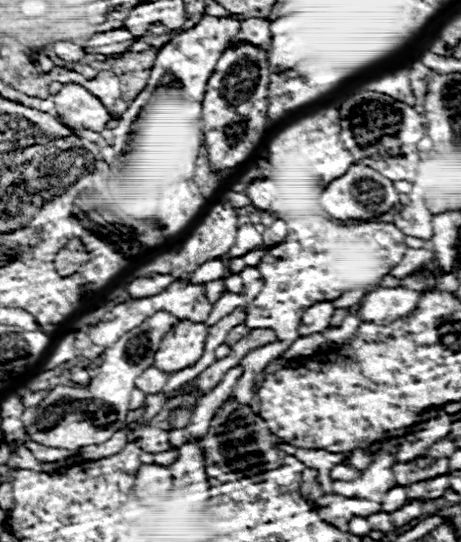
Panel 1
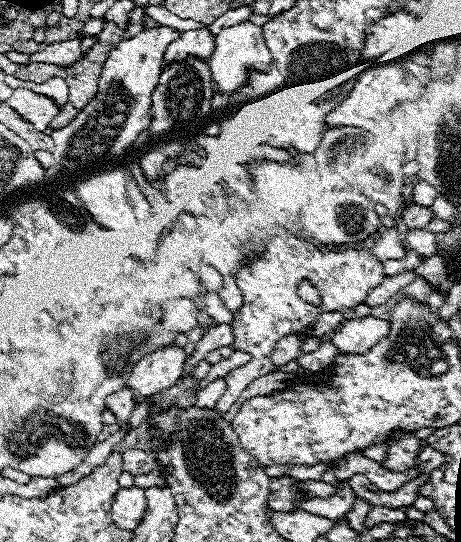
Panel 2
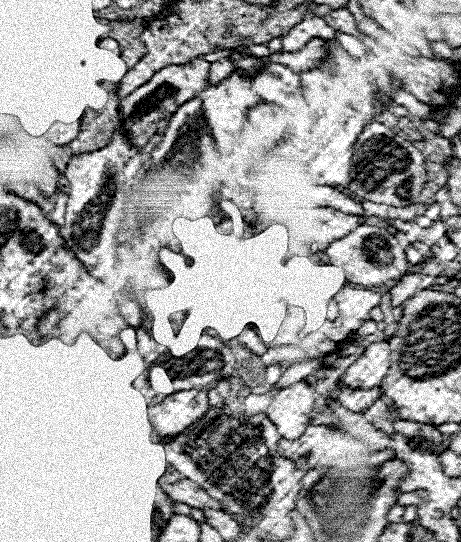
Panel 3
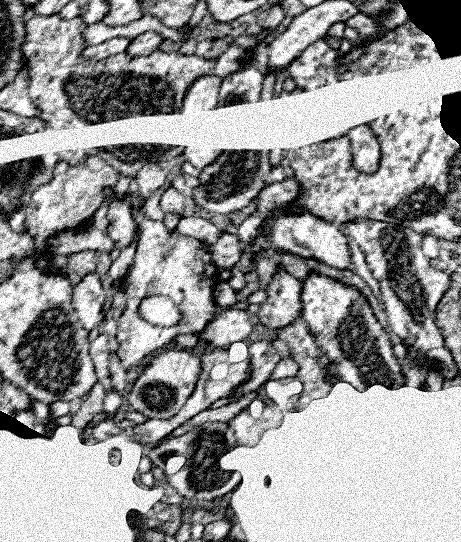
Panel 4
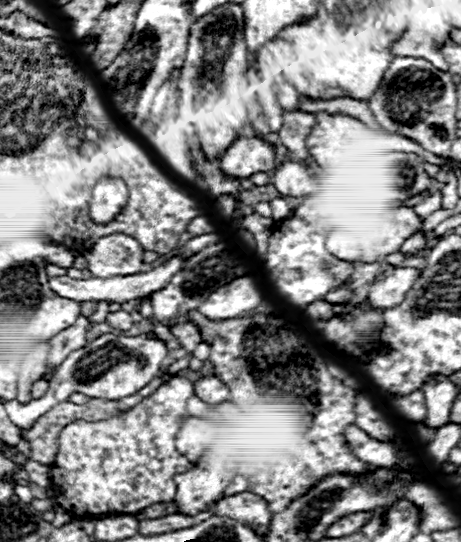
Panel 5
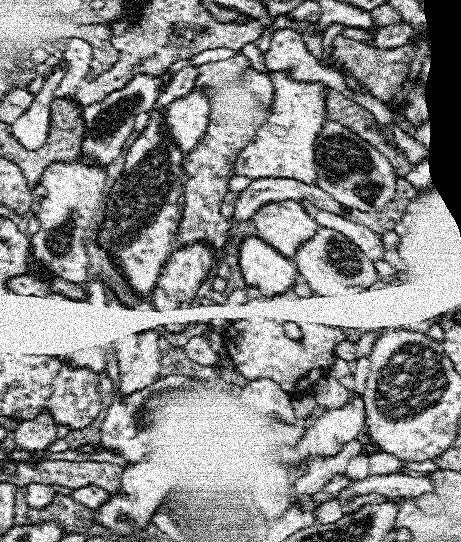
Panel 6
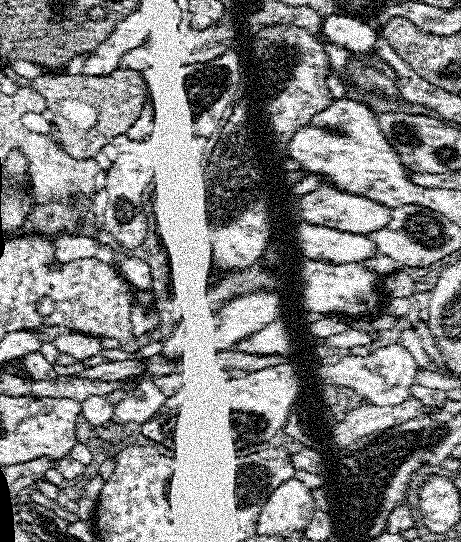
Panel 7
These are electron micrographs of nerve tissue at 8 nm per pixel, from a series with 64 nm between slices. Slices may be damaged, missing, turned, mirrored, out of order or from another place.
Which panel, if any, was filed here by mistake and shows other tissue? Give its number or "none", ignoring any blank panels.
none

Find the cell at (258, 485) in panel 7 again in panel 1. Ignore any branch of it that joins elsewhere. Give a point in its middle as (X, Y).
(89, 515)

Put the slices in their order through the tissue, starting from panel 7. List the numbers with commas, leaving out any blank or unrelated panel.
7, 6, 3, 4, 5, 2, 1

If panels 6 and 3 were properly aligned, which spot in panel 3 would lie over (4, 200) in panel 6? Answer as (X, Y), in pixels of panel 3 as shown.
(28, 194)

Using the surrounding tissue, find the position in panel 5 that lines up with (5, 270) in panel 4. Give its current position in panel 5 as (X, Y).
(423, 377)

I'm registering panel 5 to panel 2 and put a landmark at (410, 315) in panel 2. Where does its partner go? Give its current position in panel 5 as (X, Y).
(451, 257)

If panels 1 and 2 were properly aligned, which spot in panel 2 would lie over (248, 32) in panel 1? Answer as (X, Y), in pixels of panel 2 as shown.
(195, 36)

